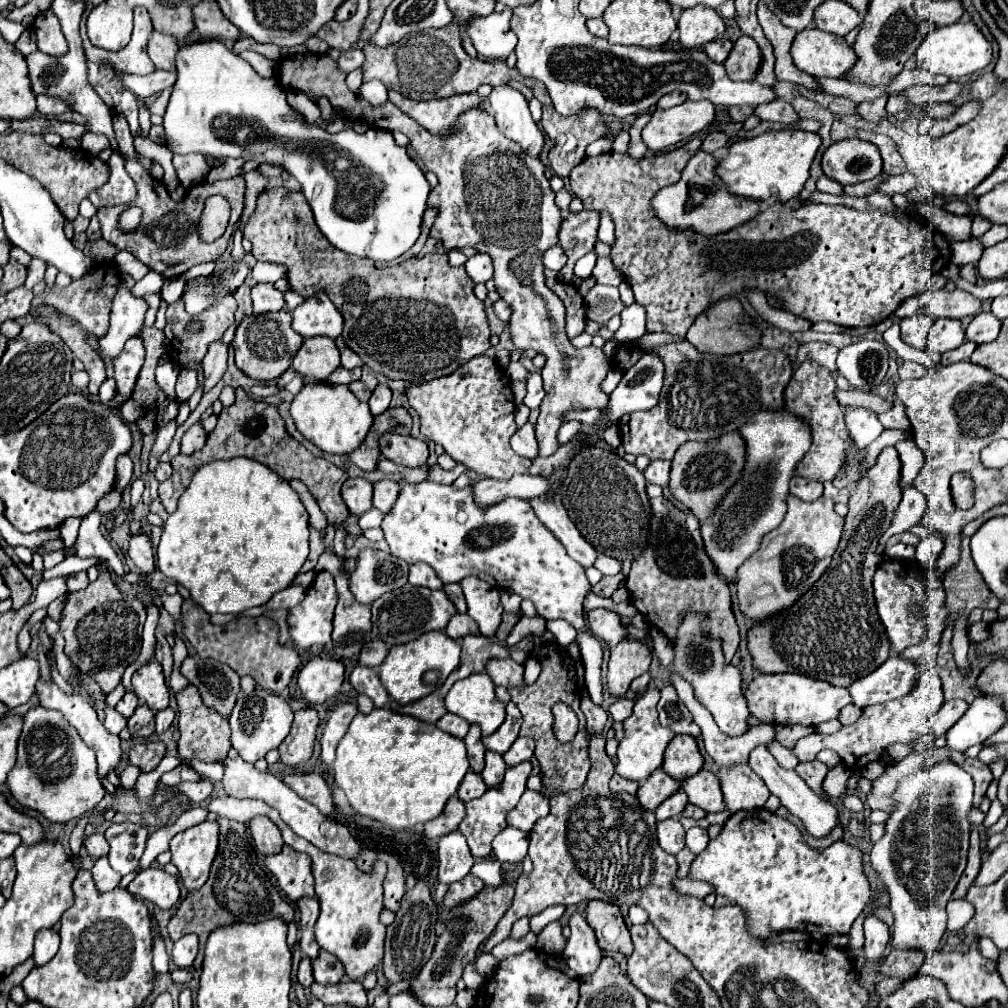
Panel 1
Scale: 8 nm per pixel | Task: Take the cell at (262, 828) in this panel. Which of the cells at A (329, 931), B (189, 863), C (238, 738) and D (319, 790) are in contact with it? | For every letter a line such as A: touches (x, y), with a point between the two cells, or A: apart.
A: touches (271, 821)
B: apart
C: apart
D: apart

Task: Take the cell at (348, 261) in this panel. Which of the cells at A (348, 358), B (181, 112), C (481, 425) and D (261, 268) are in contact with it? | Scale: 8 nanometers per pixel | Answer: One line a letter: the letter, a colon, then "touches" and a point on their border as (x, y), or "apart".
A: touches (352, 349)
B: touches (325, 235)
C: touches (450, 373)
D: touches (276, 263)

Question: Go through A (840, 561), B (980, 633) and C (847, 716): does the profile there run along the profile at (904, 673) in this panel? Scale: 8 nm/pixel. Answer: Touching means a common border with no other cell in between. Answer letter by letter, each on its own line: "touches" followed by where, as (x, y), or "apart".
A: touches (871, 672)
B: apart
C: touches (856, 705)

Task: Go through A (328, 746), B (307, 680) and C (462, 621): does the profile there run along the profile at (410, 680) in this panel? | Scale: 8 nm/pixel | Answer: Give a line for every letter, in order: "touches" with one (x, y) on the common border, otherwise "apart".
A: apart
B: apart
C: touches (451, 637)

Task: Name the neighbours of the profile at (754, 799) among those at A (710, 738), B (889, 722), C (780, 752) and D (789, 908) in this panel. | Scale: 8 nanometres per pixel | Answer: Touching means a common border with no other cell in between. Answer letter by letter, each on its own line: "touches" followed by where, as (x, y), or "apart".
A: touches (733, 765)
B: apart
C: apart
D: touches (748, 810)

